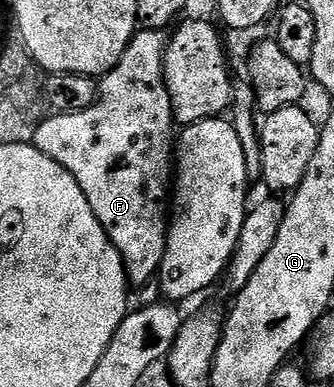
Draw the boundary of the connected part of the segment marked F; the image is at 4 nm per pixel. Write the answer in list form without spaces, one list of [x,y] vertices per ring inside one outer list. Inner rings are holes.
[[[139,30],[129,42],[125,54],[99,80],[99,98],[93,106],[73,114],[48,115],[37,126],[33,147],[53,158],[81,186],[97,222],[117,246],[132,285],[147,284],[159,275],[167,245],[169,193],[173,188],[173,145],[177,140],[177,121],[171,109],[165,82],[163,59],[167,53],[168,33],[163,30]]]

